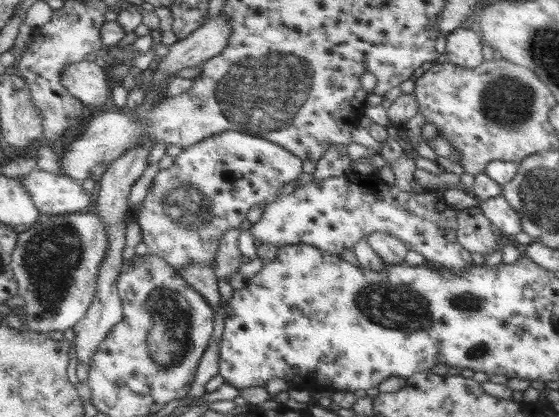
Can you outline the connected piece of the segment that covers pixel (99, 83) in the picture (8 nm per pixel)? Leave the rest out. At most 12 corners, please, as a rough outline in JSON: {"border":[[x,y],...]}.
{"border":[[94,61],[72,63],[61,75],[86,105],[112,93],[107,70]]}

